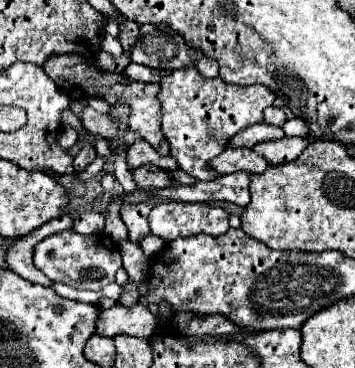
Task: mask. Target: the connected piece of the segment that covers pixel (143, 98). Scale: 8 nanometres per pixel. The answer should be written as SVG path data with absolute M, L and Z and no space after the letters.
M52 55L52 59L48 59L48 63L44 63L42 67L48 77L74 101L82 101L84 95L88 95L112 101L112 105L128 105L132 111L128 127L142 139L146 139L158 153L168 153L168 141L164 139L160 129L160 101L156 99L160 91L158 83L138 83L126 79L120 73L100 73L96 67L86 65L86 59L80 59L80 55Z

